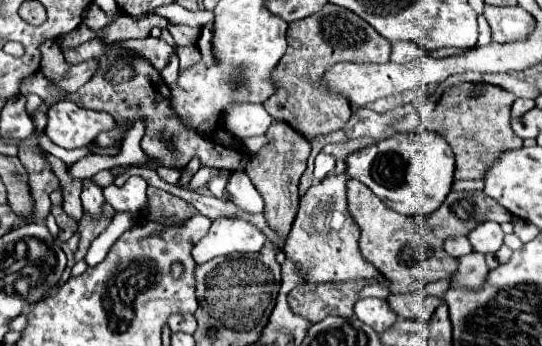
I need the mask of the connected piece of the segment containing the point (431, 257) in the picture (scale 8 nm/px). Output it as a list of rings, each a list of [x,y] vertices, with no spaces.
[[[358,180],[348,182],[348,208],[356,224],[362,230],[360,250],[362,256],[374,264],[390,282],[392,294],[416,292],[430,282],[448,278],[456,270],[456,258],[444,252],[444,240],[448,236],[466,236],[478,224],[492,220],[498,224],[512,222],[512,214],[484,192],[456,192],[446,196],[446,202],[430,216],[402,216],[388,208],[370,188],[364,188]]]

